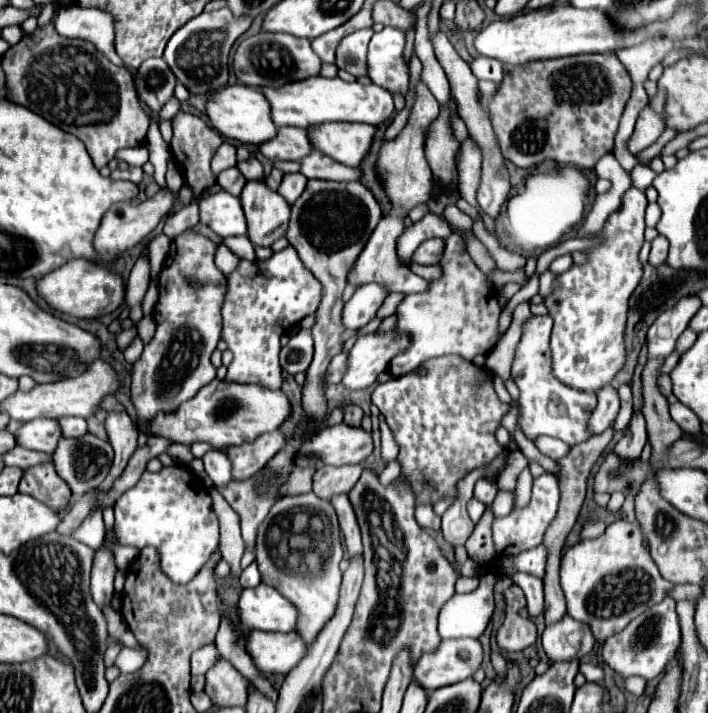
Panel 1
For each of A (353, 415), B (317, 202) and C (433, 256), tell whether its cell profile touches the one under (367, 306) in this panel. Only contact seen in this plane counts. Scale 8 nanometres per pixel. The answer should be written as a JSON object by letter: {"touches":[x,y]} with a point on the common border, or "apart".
{"A":"apart","B":{"touches":[340,318]},"C":"apart"}

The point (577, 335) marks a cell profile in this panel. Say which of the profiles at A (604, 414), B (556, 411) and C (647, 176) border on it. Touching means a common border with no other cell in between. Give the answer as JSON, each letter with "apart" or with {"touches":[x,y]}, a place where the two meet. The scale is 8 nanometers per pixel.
{"A":{"touches":[602,388]},"B":{"touches":[550,364]},"C":{"touches":[637,188]}}

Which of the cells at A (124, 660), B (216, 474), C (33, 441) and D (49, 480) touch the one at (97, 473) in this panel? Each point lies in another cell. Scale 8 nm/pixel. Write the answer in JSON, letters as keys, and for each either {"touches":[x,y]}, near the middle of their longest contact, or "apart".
{"A":"apart","B":"apart","C":{"touches":[56,445]},"D":{"touches":[62,478]}}

